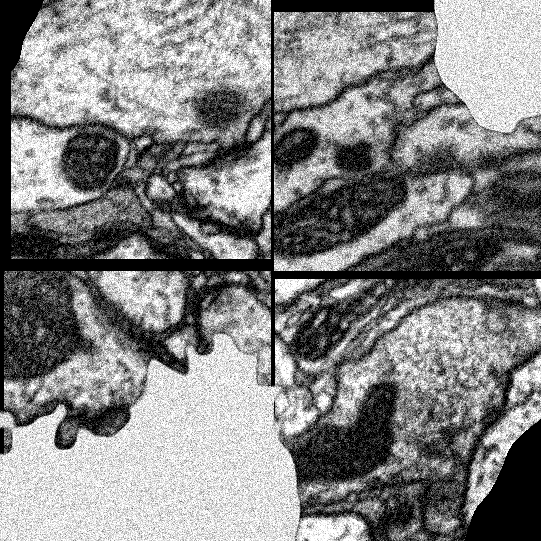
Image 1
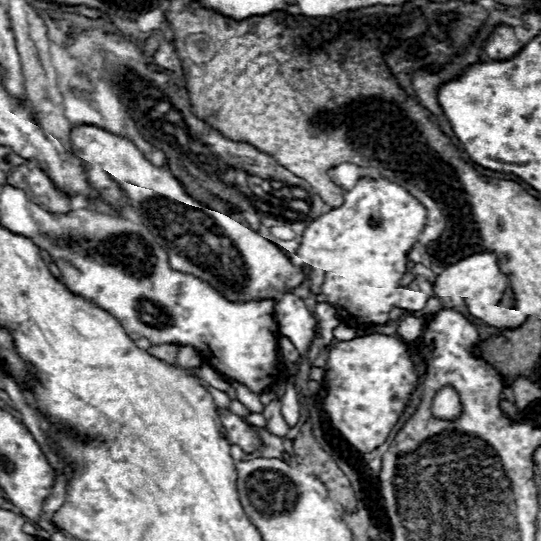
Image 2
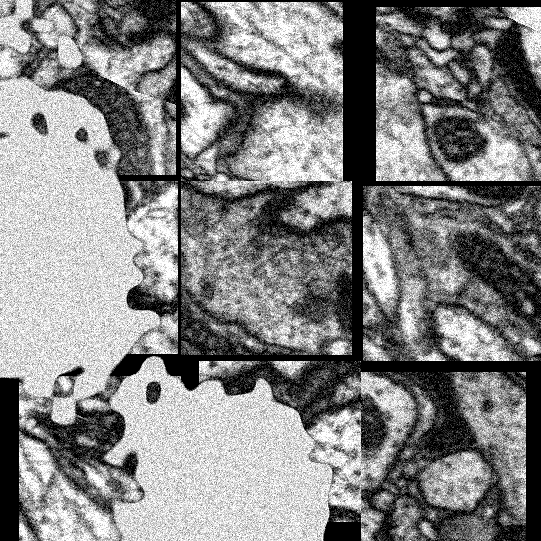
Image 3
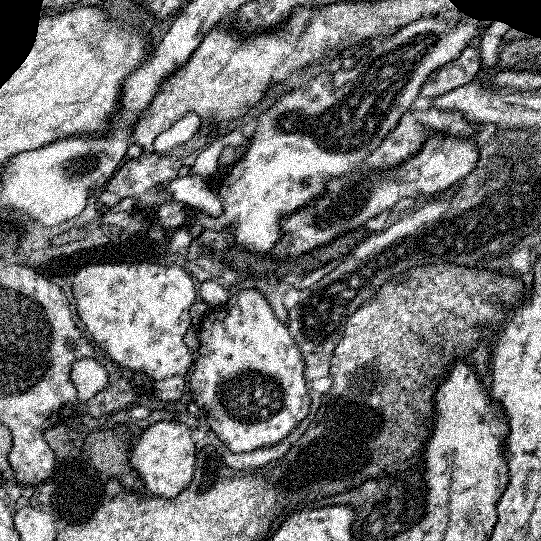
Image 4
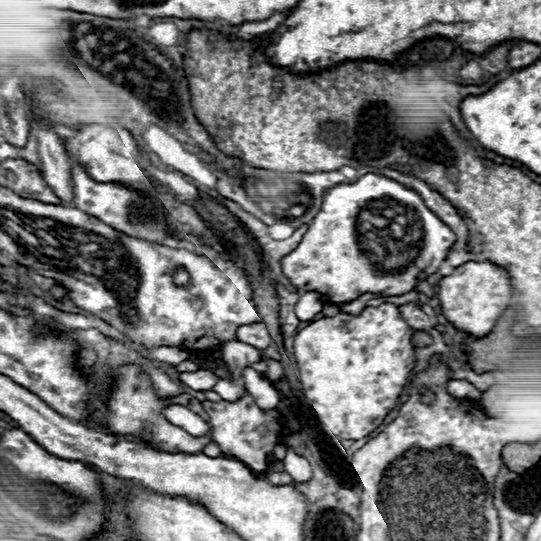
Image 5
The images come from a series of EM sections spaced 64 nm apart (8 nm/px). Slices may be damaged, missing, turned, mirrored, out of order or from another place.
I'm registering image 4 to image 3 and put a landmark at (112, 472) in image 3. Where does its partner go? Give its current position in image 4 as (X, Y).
(341, 93)

